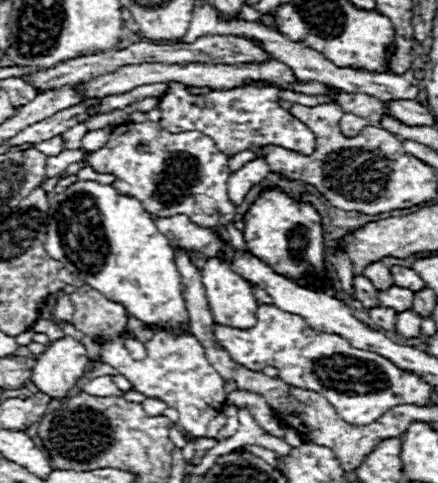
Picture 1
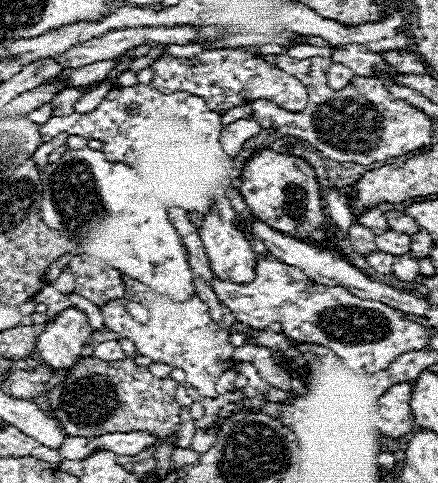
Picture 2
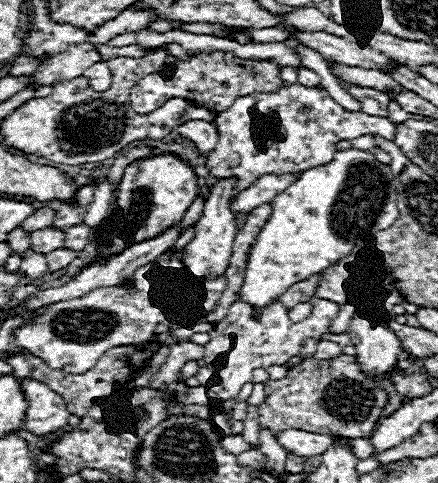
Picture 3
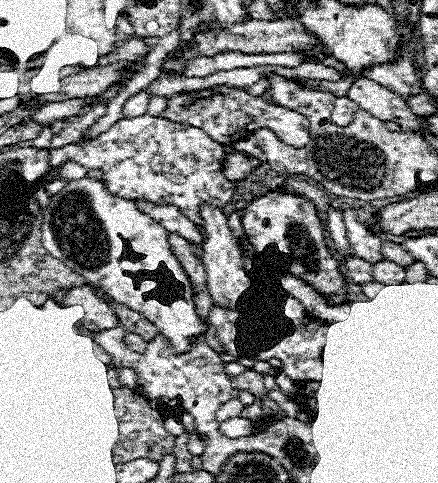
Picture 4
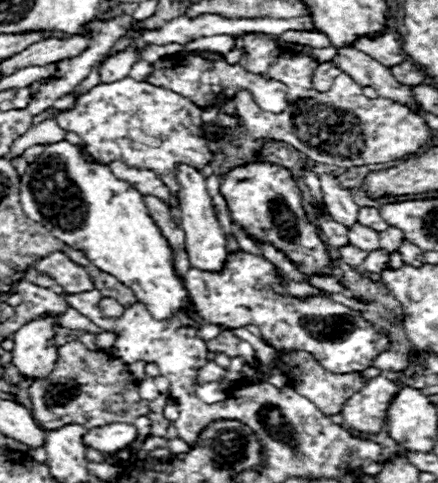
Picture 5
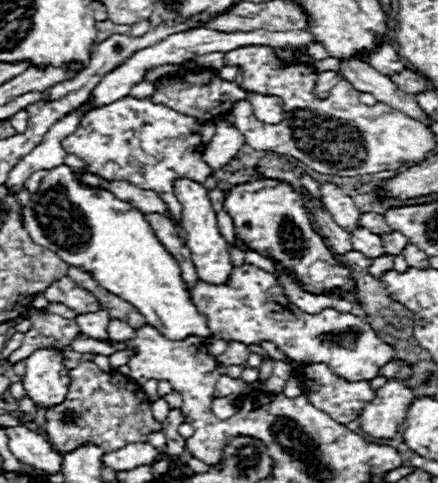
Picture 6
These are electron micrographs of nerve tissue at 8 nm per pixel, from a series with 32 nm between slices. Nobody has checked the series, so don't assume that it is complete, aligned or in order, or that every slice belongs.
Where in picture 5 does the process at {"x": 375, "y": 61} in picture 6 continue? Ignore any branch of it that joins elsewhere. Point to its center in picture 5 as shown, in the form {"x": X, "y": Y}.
{"x": 384, "y": 49}

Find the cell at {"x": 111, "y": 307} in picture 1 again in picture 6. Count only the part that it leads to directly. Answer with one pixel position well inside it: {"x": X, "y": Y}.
{"x": 65, "y": 292}

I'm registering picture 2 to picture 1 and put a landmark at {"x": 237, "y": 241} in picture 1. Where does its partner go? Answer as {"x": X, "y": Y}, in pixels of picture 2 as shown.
{"x": 233, "y": 198}

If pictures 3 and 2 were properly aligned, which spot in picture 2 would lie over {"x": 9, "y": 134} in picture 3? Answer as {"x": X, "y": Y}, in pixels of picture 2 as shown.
{"x": 428, "y": 134}

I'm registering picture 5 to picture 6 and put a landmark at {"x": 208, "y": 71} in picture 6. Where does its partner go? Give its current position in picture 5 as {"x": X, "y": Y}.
{"x": 211, "y": 55}

